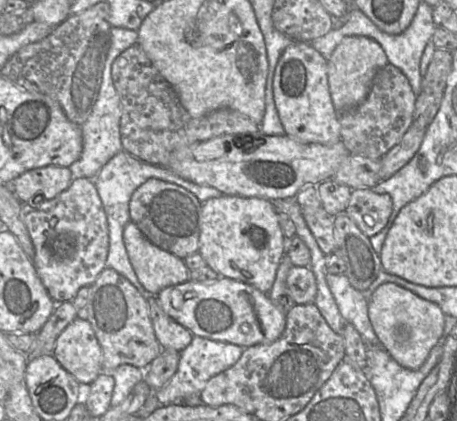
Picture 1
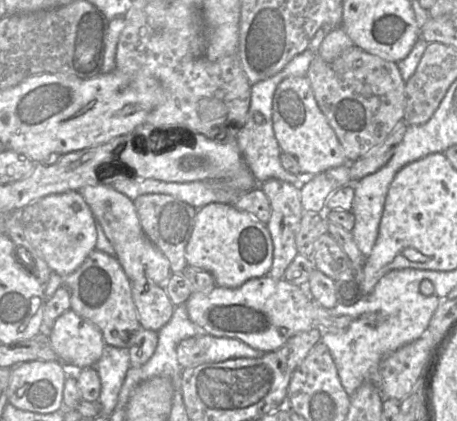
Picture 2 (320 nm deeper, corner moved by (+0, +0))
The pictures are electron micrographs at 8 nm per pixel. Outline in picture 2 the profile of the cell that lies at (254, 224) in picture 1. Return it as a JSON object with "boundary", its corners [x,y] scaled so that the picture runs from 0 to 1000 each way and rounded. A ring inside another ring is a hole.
{"boundary":[[[466,480],[431,499],[405,610],[411,629],[460,646],[475,679],[519,684],[547,663],[589,651],[597,577],[582,532],[508,485]]]}

